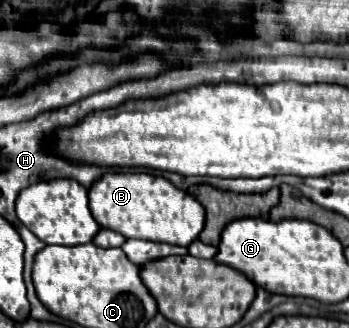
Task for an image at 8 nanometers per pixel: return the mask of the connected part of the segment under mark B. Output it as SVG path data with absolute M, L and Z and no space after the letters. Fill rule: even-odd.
M108 173L88 189L90 211L100 227L112 229L126 239L160 241L188 247L204 229L204 207L170 181L146 173Z

